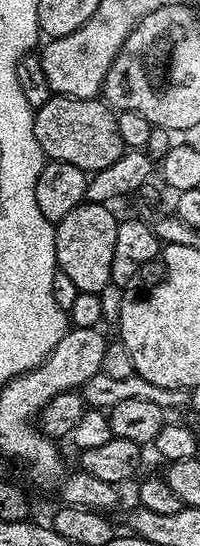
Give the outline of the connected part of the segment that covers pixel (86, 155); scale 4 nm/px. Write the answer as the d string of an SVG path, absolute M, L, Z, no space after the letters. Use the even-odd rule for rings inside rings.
M54 94L47 105L36 108L33 128L35 141L39 141L39 149L46 160L75 165L75 169L83 169L87 173L107 169L119 161L127 150L123 137L119 137L119 125L113 108L100 98L76 99Z

